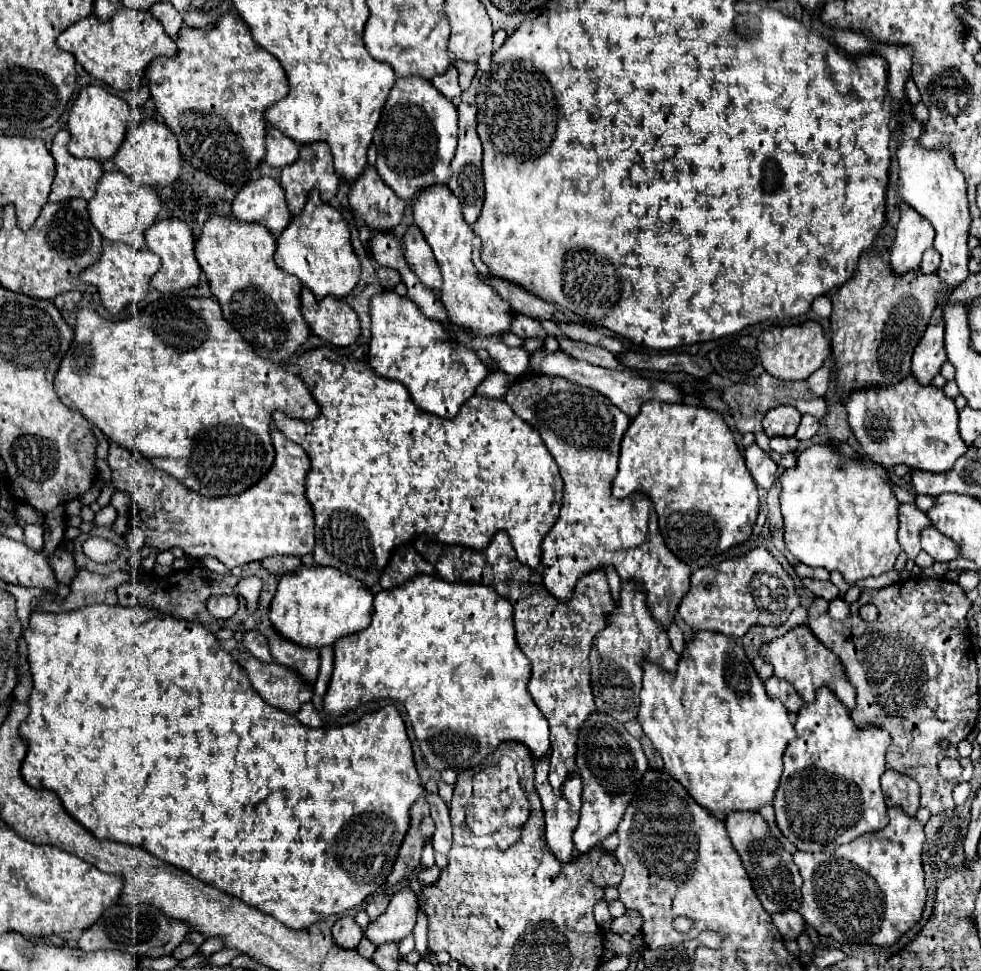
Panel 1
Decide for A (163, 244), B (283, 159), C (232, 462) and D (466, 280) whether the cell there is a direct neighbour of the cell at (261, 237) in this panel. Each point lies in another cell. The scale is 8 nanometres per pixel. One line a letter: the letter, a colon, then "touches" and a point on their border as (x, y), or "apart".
A: touches (195, 255)
B: apart
C: touches (243, 337)
D: apart

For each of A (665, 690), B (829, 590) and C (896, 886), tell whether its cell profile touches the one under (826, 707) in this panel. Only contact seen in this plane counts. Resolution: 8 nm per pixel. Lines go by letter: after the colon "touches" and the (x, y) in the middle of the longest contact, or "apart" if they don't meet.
A: touches (782, 764)
B: apart
C: touches (851, 840)

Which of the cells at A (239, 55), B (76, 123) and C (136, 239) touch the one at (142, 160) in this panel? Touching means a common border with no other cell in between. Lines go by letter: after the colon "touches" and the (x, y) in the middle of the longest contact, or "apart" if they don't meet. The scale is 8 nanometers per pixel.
A: touches (175, 137)
B: touches (121, 142)
C: touches (134, 181)

